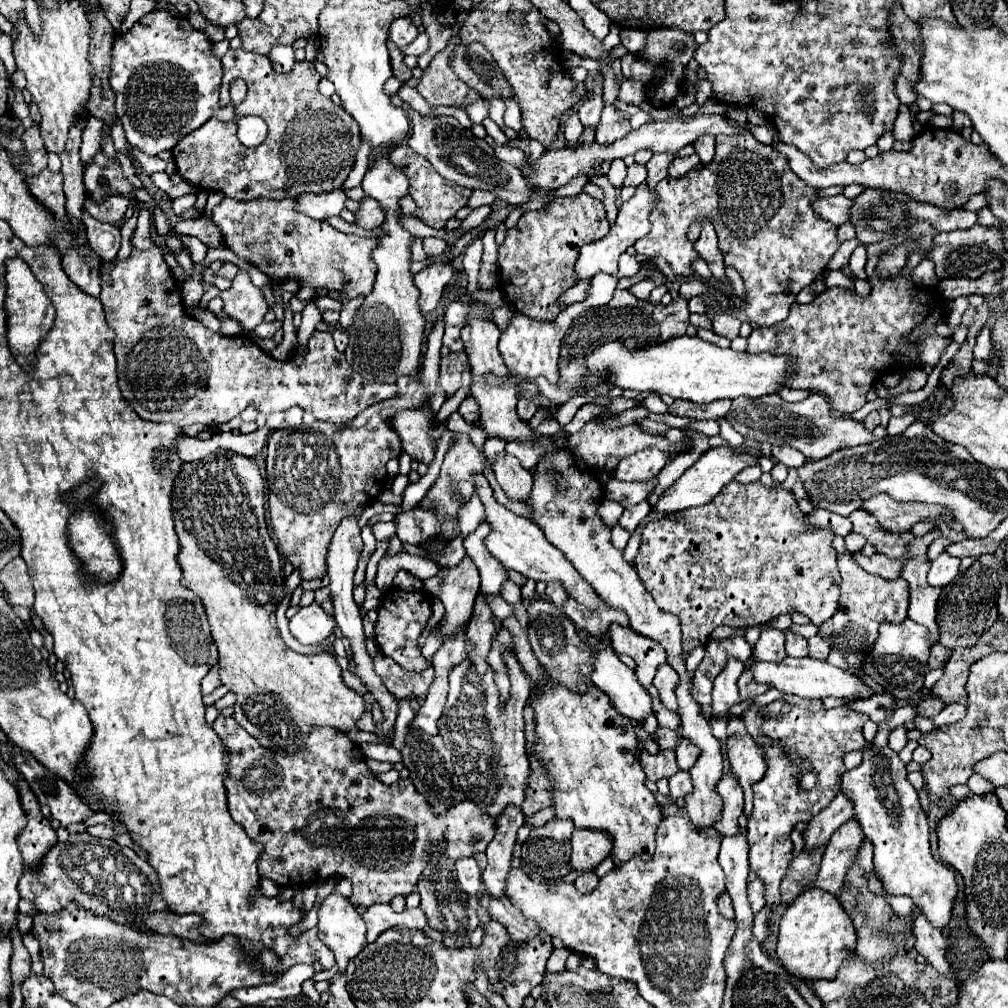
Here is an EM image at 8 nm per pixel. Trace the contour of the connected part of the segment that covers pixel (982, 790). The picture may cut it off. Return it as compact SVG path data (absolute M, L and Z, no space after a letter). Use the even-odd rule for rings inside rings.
M979 774L971 776L971 780L967 780L967 786L971 788L973 794L979 794L979 796L985 796L985 794L989 794L989 792L995 792L995 786L993 786L987 778L983 778L983 776L979 776Z

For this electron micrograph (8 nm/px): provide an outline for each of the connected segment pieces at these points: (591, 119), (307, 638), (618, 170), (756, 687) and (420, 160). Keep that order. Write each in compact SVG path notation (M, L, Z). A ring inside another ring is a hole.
M597 76L597 78L595 78L595 84L593 84L591 96L585 98L585 100L579 104L579 110L577 110L583 128L593 128L593 130L597 130L597 126L599 126L599 116L601 116L601 110L603 110L603 100L601 100L603 92L601 92L601 90L603 90L603 86L599 84L599 76Z
M315 602L311 606L299 608L299 612L289 620L289 632L301 644L315 644L323 638L331 636L335 628L335 620L331 614L323 612Z
M621 158L613 160L613 162L611 162L611 170L609 170L609 174L607 174L609 182L611 182L615 188L621 188L625 174L627 174L627 166L625 166L625 162L623 162Z
M745 668L741 678L739 678L739 690L741 690L741 700L747 700L747 696L757 696L757 694L767 692L769 686L755 682L753 674L751 674L751 668Z
M399 144L399 148L395 148L395 152L391 152L391 160L393 160L393 164L399 164L407 172L407 178L411 180L411 192L409 194L417 204L415 216L421 218L431 228L437 228L437 230L445 228L445 222L449 218L453 218L457 214L457 210L463 208L467 198L471 196L471 190L465 190L459 184L449 184L443 176L439 176L435 172L435 168L423 156L415 154L407 144Z

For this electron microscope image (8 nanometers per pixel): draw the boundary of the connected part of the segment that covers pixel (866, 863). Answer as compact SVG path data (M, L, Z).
M867 839L863 841L859 852L859 866L866 872L873 871L873 845Z

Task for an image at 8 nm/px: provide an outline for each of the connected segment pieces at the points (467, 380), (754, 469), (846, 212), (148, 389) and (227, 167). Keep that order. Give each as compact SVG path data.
M451 352L441 360L439 384L445 390L447 398L453 396L461 386L471 384L471 370L469 370L465 352Z
M757 464L757 466L749 466L749 468L745 468L743 472L741 472L741 476L739 478L735 478L737 482L753 482L753 480L759 480L759 476L761 476L761 466Z
M839 194L839 196L831 196L831 198L817 198L813 208L823 220L829 220L835 226L841 226L851 220L853 202L849 198L845 198L843 194Z
M157 248L153 250L135 250L131 252L131 256L123 262L119 262L111 274L101 274L101 296L99 300L103 302L103 310L105 310L105 316L107 316L107 322L111 328L115 328L115 356L117 356L117 374L119 374L119 388L123 392L123 398L127 398L127 402L133 406L133 410L145 418L145 420L151 420L151 422L171 422L179 428L185 428L185 426L191 426L191 424L201 424L205 428L219 428L221 424L229 422L231 418L235 418L239 412L243 412L247 408L247 404L255 404L261 412L281 412L281 410L287 410L291 406L301 406L303 410L311 412L317 420L325 420L325 422L333 422L333 424L347 424L347 420L353 420L359 412L363 412L367 406L375 404L375 402L381 402L381 400L387 400L387 398L393 398L397 394L397 386L395 384L373 384L373 382L367 382L363 380L357 372L351 370L351 366L347 364L345 360L345 354L339 352L333 344L333 338L329 332L313 332L311 340L309 340L309 350L307 350L307 356L303 360L301 366L295 366L293 362L277 362L273 360L269 354L265 354L253 340L249 340L247 336L221 336L209 328L205 328L197 318L191 318L191 316L183 316L183 304L181 304L181 296L179 296L179 284L177 280L173 278L173 274L169 272L161 252Z
M243 48L229 50L223 58L223 82L221 82L221 98L219 106L229 104L229 84L235 78L243 78L247 82L247 96L245 100L235 108L239 116L255 114L261 116L265 122L269 122L269 134L263 144L255 148L247 148L237 140L237 126L235 122L221 122L217 118L207 120L203 128L197 128L191 132L191 136L185 136L179 140L179 144L173 148L173 158L177 172L181 178L197 188L221 192L225 196L237 198L237 200L251 200L251 198L297 198L299 194L321 194L321 192L333 192L337 188L343 188L343 182L347 180L355 156L361 144L359 126L347 112L343 112L341 106L335 106L331 98L325 98L319 92L319 74L315 72L313 62L303 60L297 62L295 68L287 74L279 74L273 70L267 56L259 56L255 52L247 52Z

